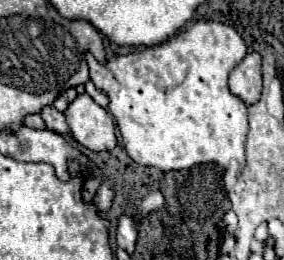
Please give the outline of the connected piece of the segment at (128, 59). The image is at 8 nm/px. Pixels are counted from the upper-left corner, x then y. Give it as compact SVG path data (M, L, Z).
M195 20L159 46L109 58L105 66L87 54L87 64L93 84L109 96L109 112L117 120L127 154L137 164L155 166L169 172L187 170L201 164L217 164L227 170L231 162L239 162L241 172L245 166L245 140L249 130L247 106L229 92L227 76L243 58L245 42L231 26L213 20Z

